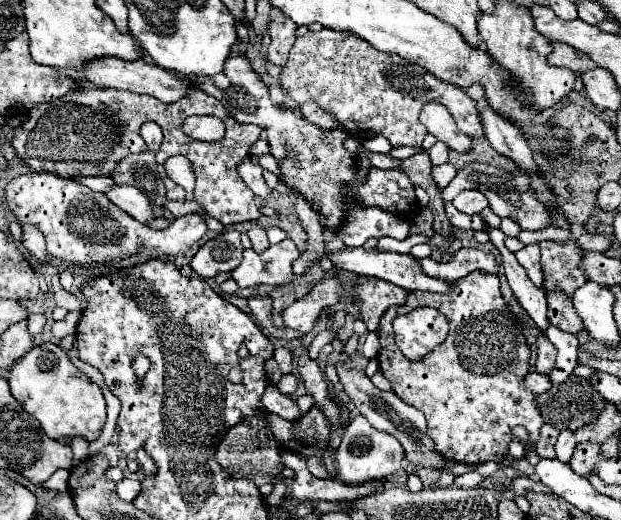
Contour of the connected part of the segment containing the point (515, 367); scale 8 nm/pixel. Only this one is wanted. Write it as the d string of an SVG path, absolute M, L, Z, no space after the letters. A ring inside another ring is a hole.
M469 274L469 278L459 278L457 282L449 282L449 294L435 294L425 290L407 290L407 300L403 306L393 306L385 310L381 316L377 336L381 342L381 350L377 354L383 376L391 382L393 392L409 406L421 410L427 420L428 435L435 442L435 450L445 456L449 462L463 464L483 464L483 462L501 462L503 454L507 454L507 446L511 442L511 428L525 426L529 432L529 442L537 442L539 430L543 426L543 418L537 410L535 396L523 386L523 376L529 372L529 348L525 336L519 328L517 318L507 308L499 292L499 278L495 274ZM428 306L437 310L447 310L449 334L441 346L431 350L421 362L409 362L401 354L393 338L393 318L397 314L407 314L413 308Z

